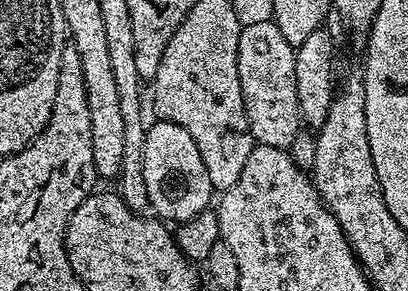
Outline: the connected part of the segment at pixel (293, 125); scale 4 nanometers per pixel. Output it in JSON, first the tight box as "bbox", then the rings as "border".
{"bbox":[237,20,301,150],"border":[[[274,20],[242,26],[237,39],[237,75],[252,142],[288,150],[301,130],[297,103],[296,46],[281,35]]]}

